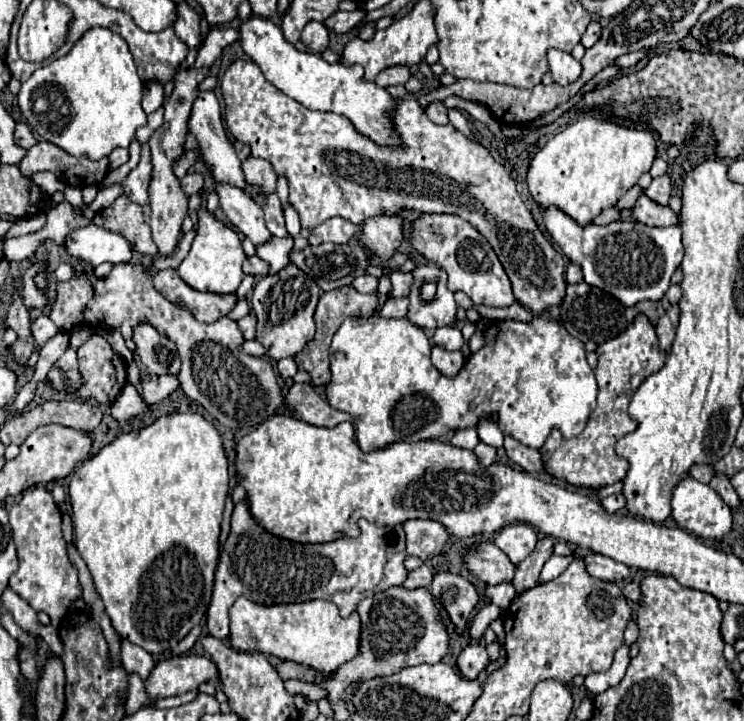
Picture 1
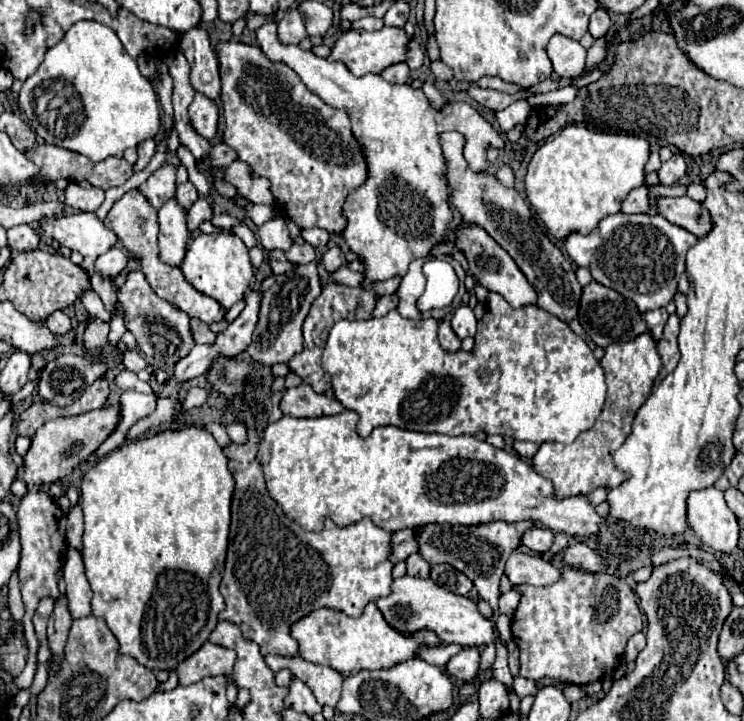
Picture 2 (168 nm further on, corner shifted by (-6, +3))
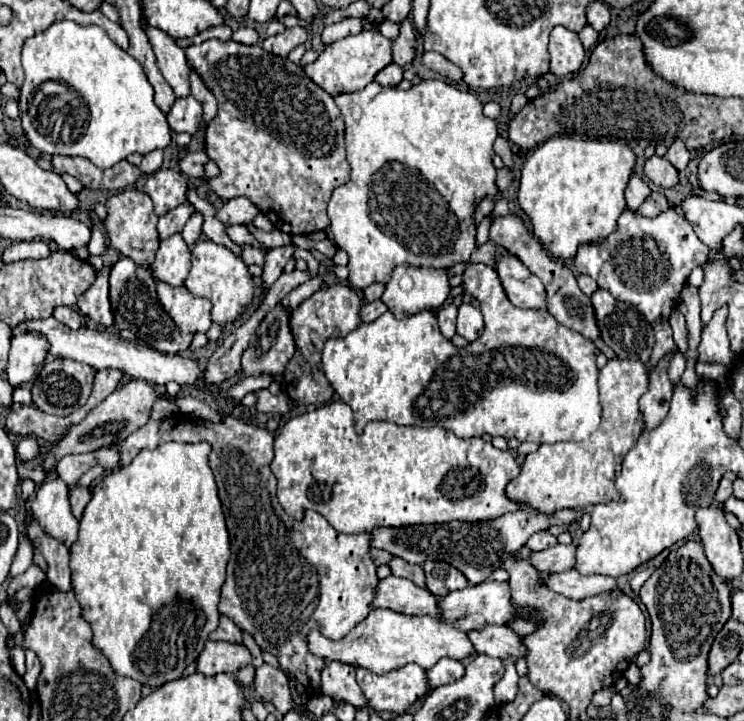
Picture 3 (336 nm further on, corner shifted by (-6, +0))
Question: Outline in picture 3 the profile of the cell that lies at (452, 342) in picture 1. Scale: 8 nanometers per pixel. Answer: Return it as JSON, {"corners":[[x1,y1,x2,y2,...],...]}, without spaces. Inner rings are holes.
{"corners":[[462,303,458,307,458,321,456,321,456,327,458,327,458,335,466,337,468,341,476,341,484,323,482,323,482,315,480,315,480,309,476,309,474,305,470,303]]}

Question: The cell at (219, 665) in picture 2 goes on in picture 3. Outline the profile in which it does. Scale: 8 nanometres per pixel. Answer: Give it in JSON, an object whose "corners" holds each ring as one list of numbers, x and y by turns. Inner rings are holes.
{"corners":[[208,641,200,657,196,659,196,671,202,675,236,673,250,663,250,651,244,645,232,645,226,641]]}

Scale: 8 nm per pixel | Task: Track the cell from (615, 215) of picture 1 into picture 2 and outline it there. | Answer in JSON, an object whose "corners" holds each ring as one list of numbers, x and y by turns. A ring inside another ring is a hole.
{"corners":[[640,186,640,188,632,190,622,204,622,212,626,212,626,214,638,214,638,212,648,212,648,210,650,210,648,186]]}

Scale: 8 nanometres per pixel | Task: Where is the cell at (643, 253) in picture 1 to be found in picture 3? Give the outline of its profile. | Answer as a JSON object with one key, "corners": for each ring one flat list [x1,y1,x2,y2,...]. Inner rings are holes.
{"corners":[[674,209,660,213,654,219,642,217,636,211,622,211,618,229,598,243,582,243,574,255,578,273,596,279,600,289,610,291,616,301,632,303,650,323,658,317,668,317,676,305,682,287,694,267,708,261,710,249,696,237,692,225]]}

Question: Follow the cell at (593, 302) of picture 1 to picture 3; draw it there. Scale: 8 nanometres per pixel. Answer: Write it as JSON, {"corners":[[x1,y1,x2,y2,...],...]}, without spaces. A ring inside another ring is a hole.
{"corners":[[596,289,592,293,592,305,594,305,594,313,596,313,596,321,598,321,598,329,600,329,600,339,620,357,636,357,642,361,650,359,650,351,652,351,652,341,654,341,654,331,652,325,646,321,646,317,642,313,638,313,636,307,628,305,628,303,618,303,608,291,604,289]]}

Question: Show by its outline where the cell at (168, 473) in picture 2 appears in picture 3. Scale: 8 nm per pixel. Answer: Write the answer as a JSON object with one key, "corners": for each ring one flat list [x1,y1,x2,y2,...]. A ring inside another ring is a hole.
{"corners":[[164,443,156,449,142,449,130,465,116,467,110,471,102,481,94,483,90,487,92,499,84,509,84,515,80,519,80,533,78,541,70,549,70,569,72,569,72,587,76,593,76,599,82,605,84,619,92,625,94,631,94,645,102,649,102,653,108,657,110,665,118,675,132,677,140,681,142,685,160,687,168,681,180,679,182,671,196,661,196,657,202,653,208,635,218,627,218,599,220,599,220,587,226,581,226,563,230,559,230,537,222,513,222,505,218,499,218,487,214,481,214,473,208,463,212,447,208,443]]}

